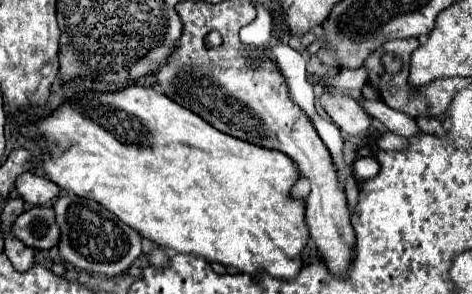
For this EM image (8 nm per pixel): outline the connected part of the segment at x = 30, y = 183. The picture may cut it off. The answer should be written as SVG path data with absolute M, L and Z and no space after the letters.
M30 171L16 179L16 191L24 201L32 205L46 205L60 195L60 187L56 187L48 177L38 177Z

